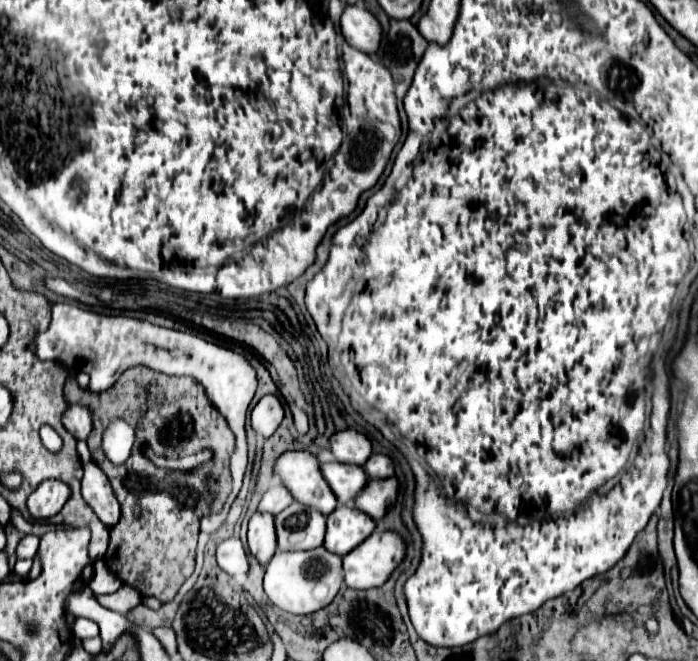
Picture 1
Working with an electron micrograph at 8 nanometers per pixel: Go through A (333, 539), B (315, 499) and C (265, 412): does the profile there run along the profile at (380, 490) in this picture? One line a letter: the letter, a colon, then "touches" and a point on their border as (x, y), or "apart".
A: touches (364, 513)
B: apart
C: apart

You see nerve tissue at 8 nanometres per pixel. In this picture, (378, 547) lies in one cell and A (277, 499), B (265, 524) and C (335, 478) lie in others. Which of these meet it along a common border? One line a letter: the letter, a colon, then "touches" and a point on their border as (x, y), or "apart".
A: apart
B: apart
C: apart

